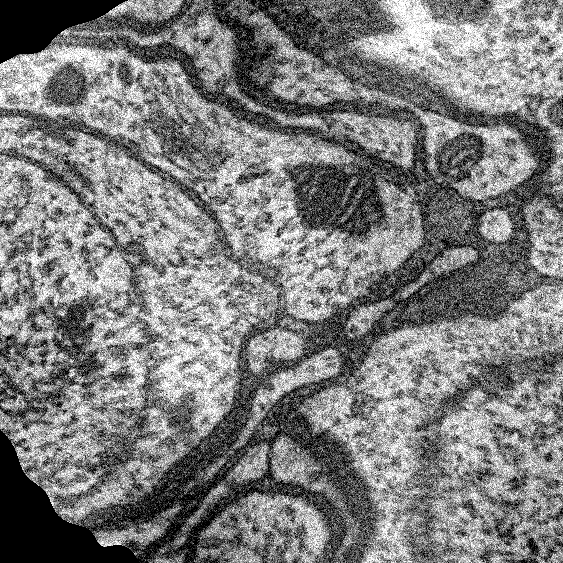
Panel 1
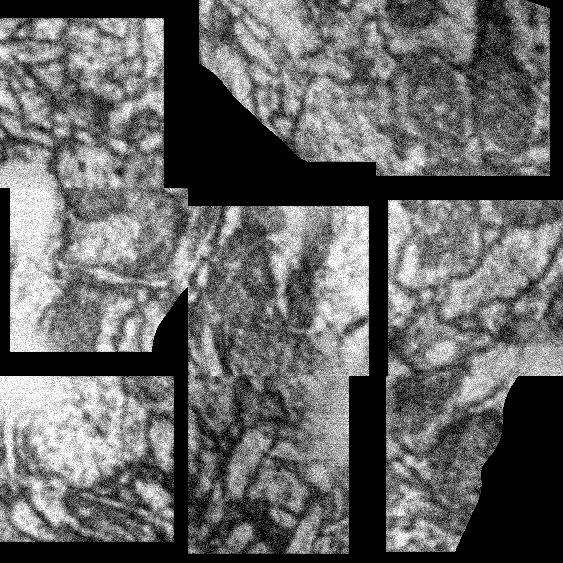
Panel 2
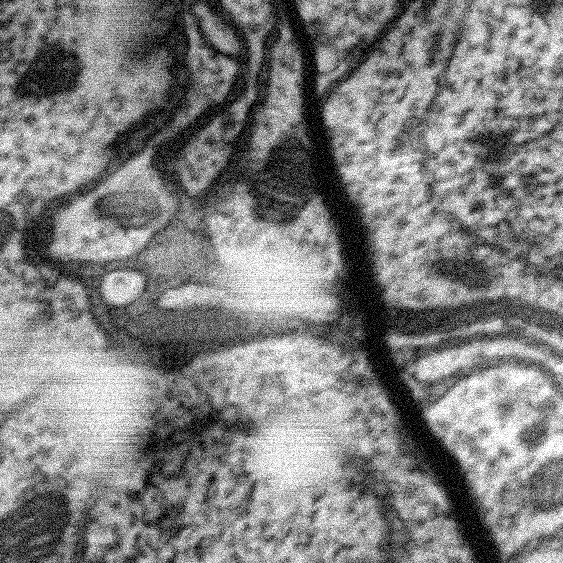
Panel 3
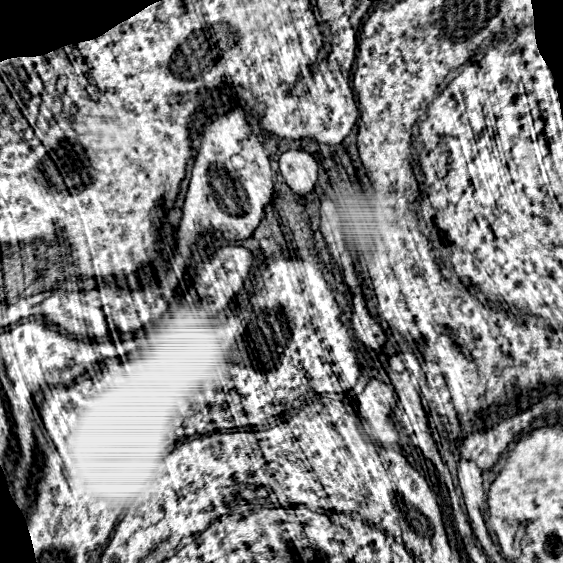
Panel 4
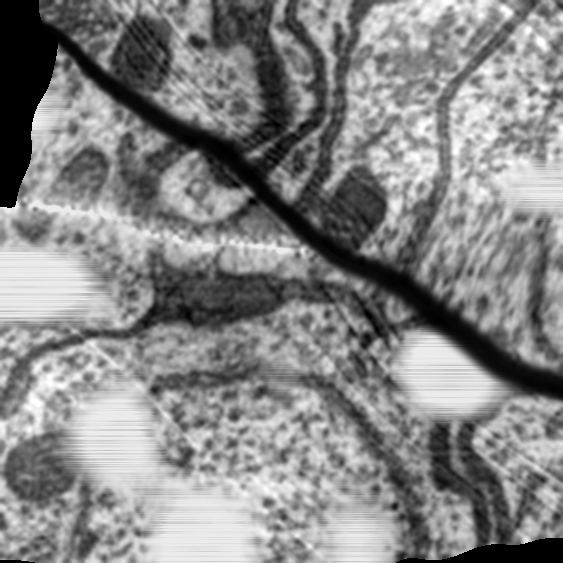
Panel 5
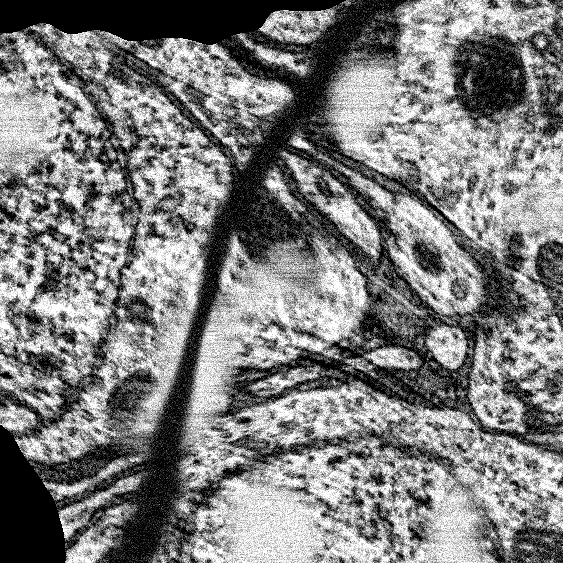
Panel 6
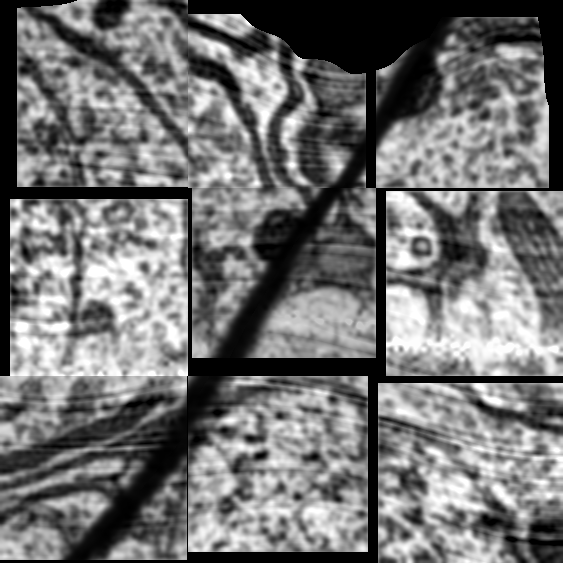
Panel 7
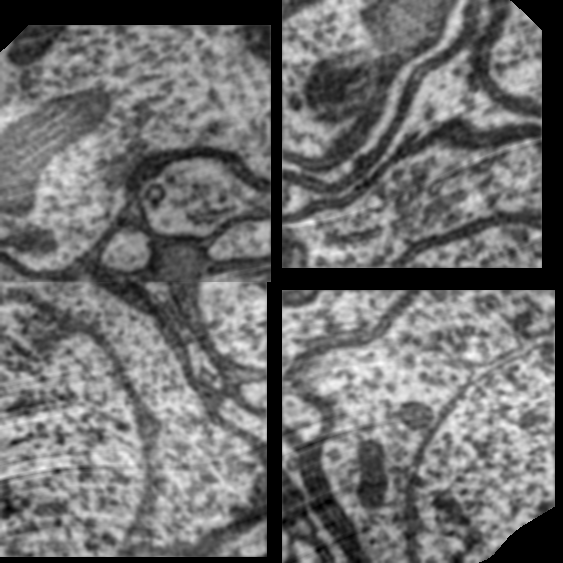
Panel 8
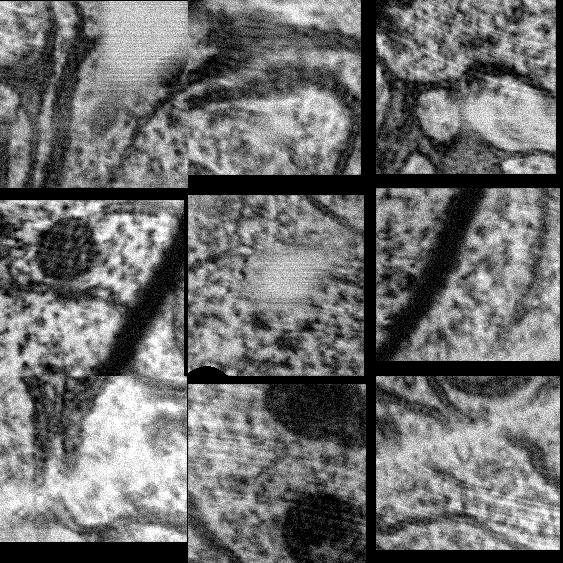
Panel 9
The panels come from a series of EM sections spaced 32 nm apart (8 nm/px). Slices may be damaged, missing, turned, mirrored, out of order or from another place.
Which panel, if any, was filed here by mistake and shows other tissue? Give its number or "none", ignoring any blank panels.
2

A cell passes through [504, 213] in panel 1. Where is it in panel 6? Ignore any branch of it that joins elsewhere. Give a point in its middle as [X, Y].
[448, 346]

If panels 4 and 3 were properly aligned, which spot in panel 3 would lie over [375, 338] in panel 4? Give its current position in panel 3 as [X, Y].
[332, 311]

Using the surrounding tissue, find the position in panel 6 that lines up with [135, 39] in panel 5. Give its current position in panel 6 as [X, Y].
[504, 62]

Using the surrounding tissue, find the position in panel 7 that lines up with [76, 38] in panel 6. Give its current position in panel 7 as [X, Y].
[33, 30]

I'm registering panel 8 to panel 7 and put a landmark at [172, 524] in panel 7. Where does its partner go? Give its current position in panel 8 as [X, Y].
[132, 520]

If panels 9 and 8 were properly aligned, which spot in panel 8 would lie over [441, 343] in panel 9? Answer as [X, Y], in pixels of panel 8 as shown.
[114, 497]

